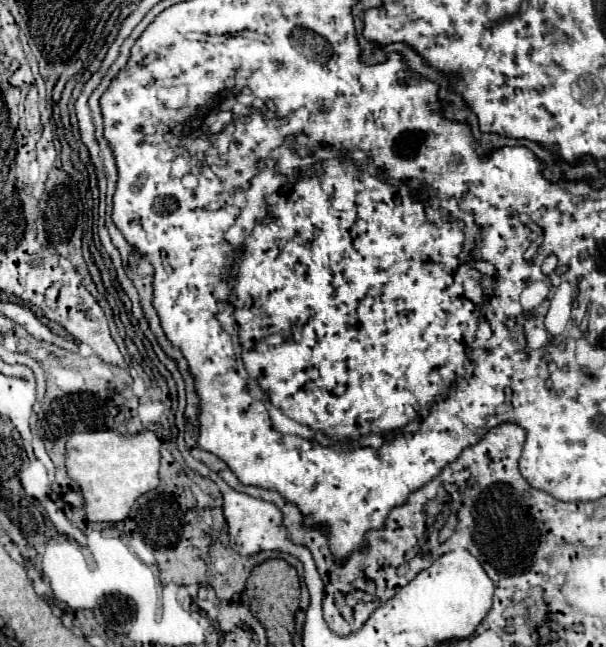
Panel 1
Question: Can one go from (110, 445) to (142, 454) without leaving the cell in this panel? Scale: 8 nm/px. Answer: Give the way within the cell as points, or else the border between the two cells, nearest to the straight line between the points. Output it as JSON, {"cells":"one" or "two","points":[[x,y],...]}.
{"cells":"one","points":[[126,447]]}

